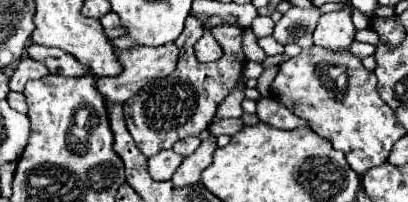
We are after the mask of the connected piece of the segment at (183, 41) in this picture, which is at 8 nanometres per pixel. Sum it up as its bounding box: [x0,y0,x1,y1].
[123,16,245,182]

